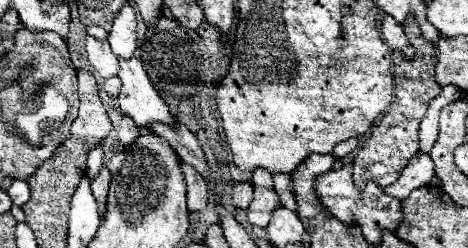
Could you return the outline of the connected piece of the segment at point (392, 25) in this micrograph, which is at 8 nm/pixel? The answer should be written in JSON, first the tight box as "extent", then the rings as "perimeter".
{"extent":[382,16,410,50],"perimeter":[[[384,16],[382,18],[382,36],[388,42],[388,46],[398,48],[398,50],[406,50],[410,46],[402,26],[392,18],[392,16]]]}

